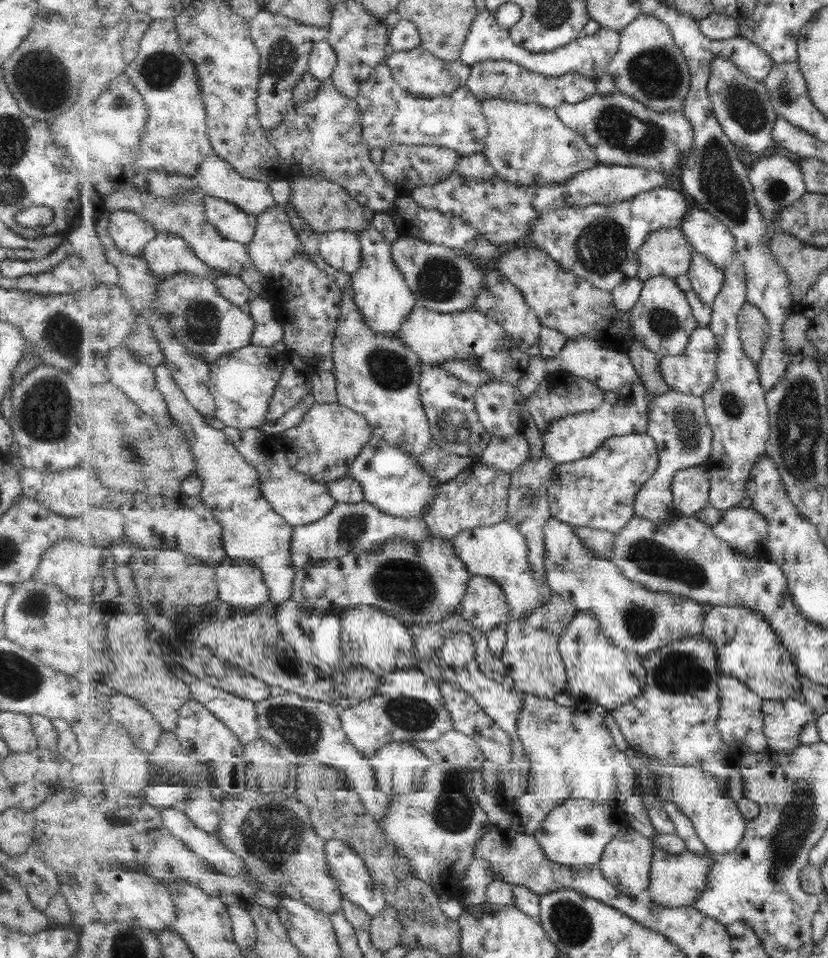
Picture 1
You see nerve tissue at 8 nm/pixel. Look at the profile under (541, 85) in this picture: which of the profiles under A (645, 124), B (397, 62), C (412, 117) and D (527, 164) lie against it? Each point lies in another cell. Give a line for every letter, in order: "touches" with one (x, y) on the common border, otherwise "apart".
A: touches (577, 102)
B: touches (469, 76)
C: touches (473, 93)
D: touches (520, 101)

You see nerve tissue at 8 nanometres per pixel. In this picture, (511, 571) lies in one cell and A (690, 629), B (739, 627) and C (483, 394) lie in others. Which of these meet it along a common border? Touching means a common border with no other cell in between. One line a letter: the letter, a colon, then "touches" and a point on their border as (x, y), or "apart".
A: touches (550, 586)
B: apart
C: apart

